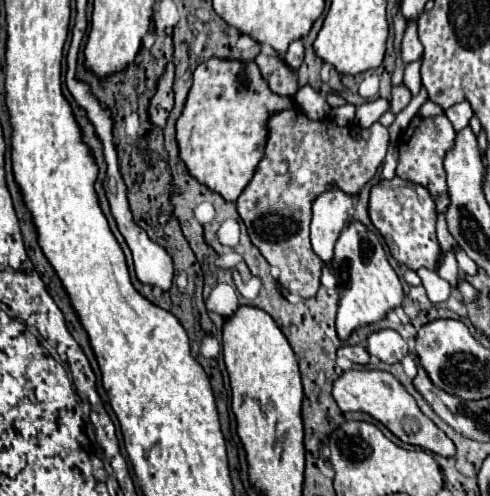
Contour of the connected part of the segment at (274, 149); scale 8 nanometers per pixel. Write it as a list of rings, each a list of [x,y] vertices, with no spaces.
[[[285,110],[269,120],[269,140],[265,158],[259,162],[253,180],[237,200],[251,242],[261,250],[271,266],[279,270],[279,284],[291,294],[311,298],[319,290],[323,262],[309,242],[311,204],[333,182],[343,192],[355,196],[383,164],[389,132],[375,122],[369,128],[357,124],[337,126],[331,118],[309,120],[301,110]]]

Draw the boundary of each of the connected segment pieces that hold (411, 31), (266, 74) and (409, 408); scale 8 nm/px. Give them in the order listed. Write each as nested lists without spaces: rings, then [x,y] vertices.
[[[407,22],[403,44],[401,44],[401,58],[403,58],[405,64],[409,64],[409,62],[419,60],[421,56],[423,56],[423,44],[417,38],[417,24]]]
[[[259,54],[255,58],[255,62],[261,68],[263,78],[269,82],[269,88],[275,94],[295,96],[295,92],[297,92],[299,86],[297,86],[293,70],[287,64],[283,64],[275,54]]]
[[[349,370],[349,372],[343,372],[333,386],[333,398],[337,400],[337,404],[343,412],[363,410],[363,412],[371,414],[375,420],[385,424],[405,444],[421,446],[421,448],[435,452],[439,456],[445,456],[445,458],[455,456],[457,448],[455,448],[453,440],[419,410],[415,398],[389,372],[381,372],[381,370]]]

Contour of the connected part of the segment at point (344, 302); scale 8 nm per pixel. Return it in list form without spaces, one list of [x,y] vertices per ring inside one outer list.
[[[351,222],[343,228],[335,244],[333,270],[337,278],[337,290],[341,296],[335,318],[335,330],[341,342],[347,342],[357,328],[383,320],[389,310],[401,306],[403,302],[403,284],[385,256],[381,238],[375,232],[367,230],[361,222]]]

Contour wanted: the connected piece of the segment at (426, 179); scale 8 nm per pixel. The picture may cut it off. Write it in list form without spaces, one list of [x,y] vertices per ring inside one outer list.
[[[433,116],[433,118],[413,118],[409,128],[403,134],[403,142],[399,144],[399,166],[397,166],[397,176],[403,180],[411,180],[415,184],[425,186],[437,204],[437,212],[445,212],[449,206],[449,196],[447,196],[447,184],[445,184],[445,168],[443,168],[443,158],[447,150],[453,148],[455,140],[455,130],[449,122],[447,116]]]

